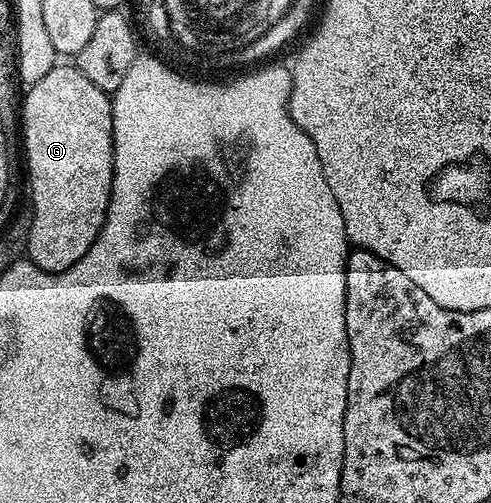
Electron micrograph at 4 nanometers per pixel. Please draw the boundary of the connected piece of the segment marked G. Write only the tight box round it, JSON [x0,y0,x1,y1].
[22,64,114,276]

